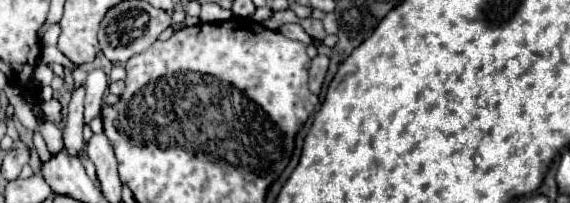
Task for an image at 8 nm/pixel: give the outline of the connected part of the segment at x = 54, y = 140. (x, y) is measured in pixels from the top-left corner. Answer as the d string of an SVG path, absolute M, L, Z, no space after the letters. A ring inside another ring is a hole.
M34 122L32 128L34 128L34 130L40 130L40 134L42 134L44 140L46 140L46 146L48 146L48 150L50 150L52 154L58 154L58 152L64 148L60 126L56 126L56 124L42 124L42 126L38 126L38 124Z

